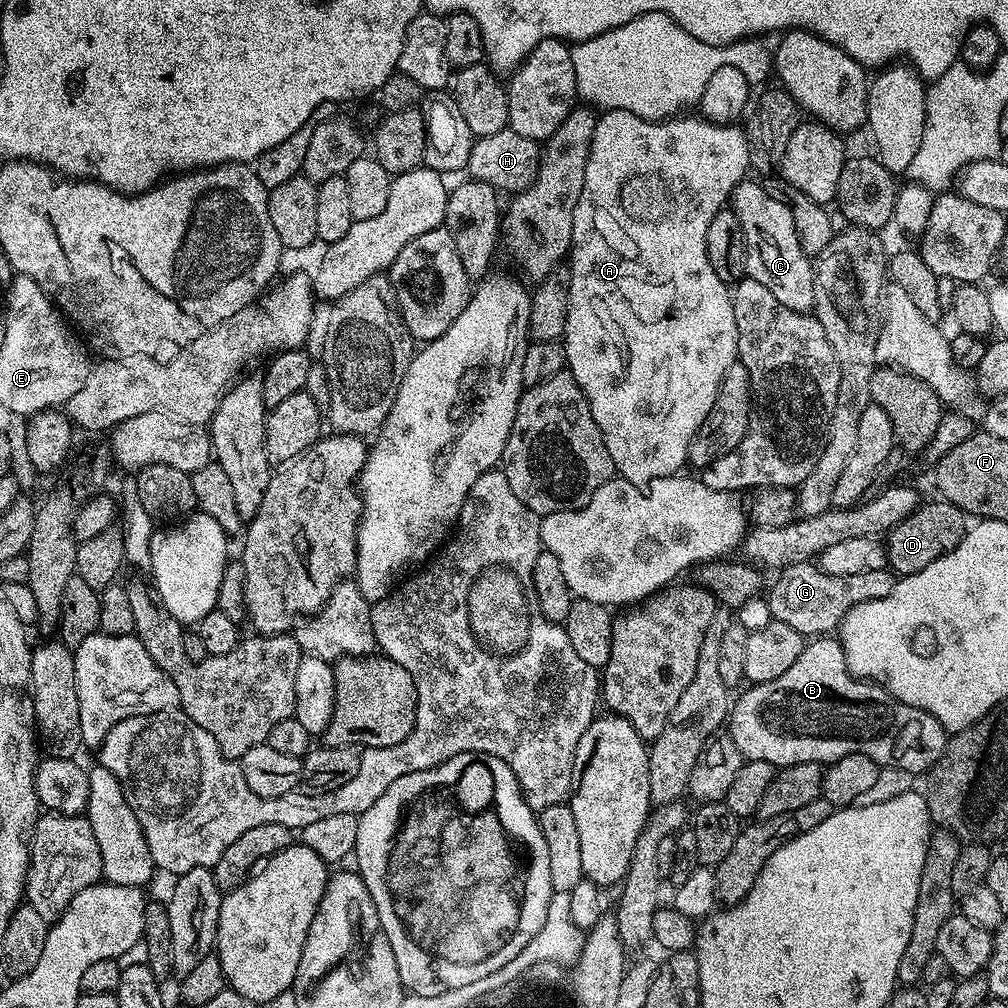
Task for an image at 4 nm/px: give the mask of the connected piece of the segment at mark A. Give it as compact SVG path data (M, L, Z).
M738 127L732 132L732 144L708 144L702 154L700 150L692 150L694 154L686 154L690 150L678 150L676 156L668 156L668 146L664 142L666 140L656 144L656 156L622 158L622 174L586 174L583 178L582 194L572 215L572 281L568 291L566 330L562 337L567 371L572 373L574 382L578 382L590 406L590 414L594 414L594 422L598 422L598 430L606 442L613 469L631 484L641 486L663 476L675 476L683 469L680 467L688 464L690 442L694 434L698 434L702 422L706 422L706 414L714 410L714 398L718 398L718 386L722 386L726 370L730 370L730 366L738 360L738 326L734 322L732 294L729 285L724 284L710 266L706 254L706 230L710 230L714 214L720 212L729 201L733 189L745 179L749 171L747 133Z

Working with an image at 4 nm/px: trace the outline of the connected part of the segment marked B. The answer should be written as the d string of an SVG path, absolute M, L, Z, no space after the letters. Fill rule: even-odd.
M816 638L805 643L802 654L798 654L798 662L794 662L786 674L770 682L748 686L731 705L726 731L734 738L734 746L738 746L745 761L770 762L777 769L806 762L827 766L846 754L866 754L866 758L875 764L901 768L913 774L927 773L932 764L943 756L950 739L949 733L930 714L914 706L906 706L881 684L853 676L846 654L836 638Z

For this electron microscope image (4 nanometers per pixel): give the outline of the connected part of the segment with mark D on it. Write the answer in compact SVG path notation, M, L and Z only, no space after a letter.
M936 498L933 504L921 503L919 508L915 508L907 518L898 522L886 533L887 567L897 577L909 576L918 570L926 570L926 566L930 566L930 562L942 558L950 550L954 550L954 546L958 546L958 542L962 542L964 533L968 531L969 527L965 512L958 506L948 503L947 500Z

